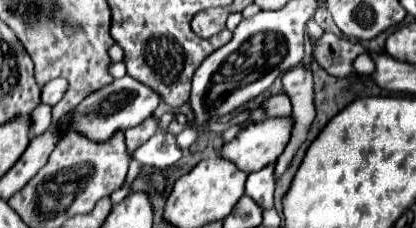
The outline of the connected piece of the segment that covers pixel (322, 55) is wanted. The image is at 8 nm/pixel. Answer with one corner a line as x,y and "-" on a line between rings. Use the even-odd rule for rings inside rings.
324,34
320,40
312,42
312,46
318,64
338,78
350,76
354,72
352,60
362,52
360,44
346,38
338,38
334,34

